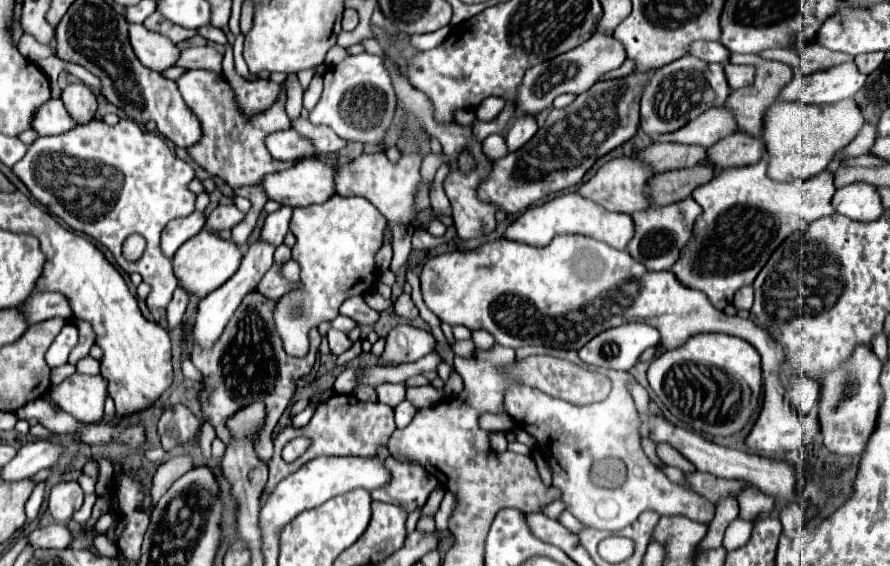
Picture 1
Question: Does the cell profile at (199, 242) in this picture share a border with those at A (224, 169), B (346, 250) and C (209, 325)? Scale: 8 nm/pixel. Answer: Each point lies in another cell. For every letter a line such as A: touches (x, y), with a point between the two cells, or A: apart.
A: apart
B: apart
C: touches (228, 279)

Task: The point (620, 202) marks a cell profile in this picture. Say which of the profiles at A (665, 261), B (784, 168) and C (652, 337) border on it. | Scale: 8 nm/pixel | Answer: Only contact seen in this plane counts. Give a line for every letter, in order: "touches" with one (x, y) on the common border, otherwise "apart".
A: touches (640, 210)
B: apart
C: apart

